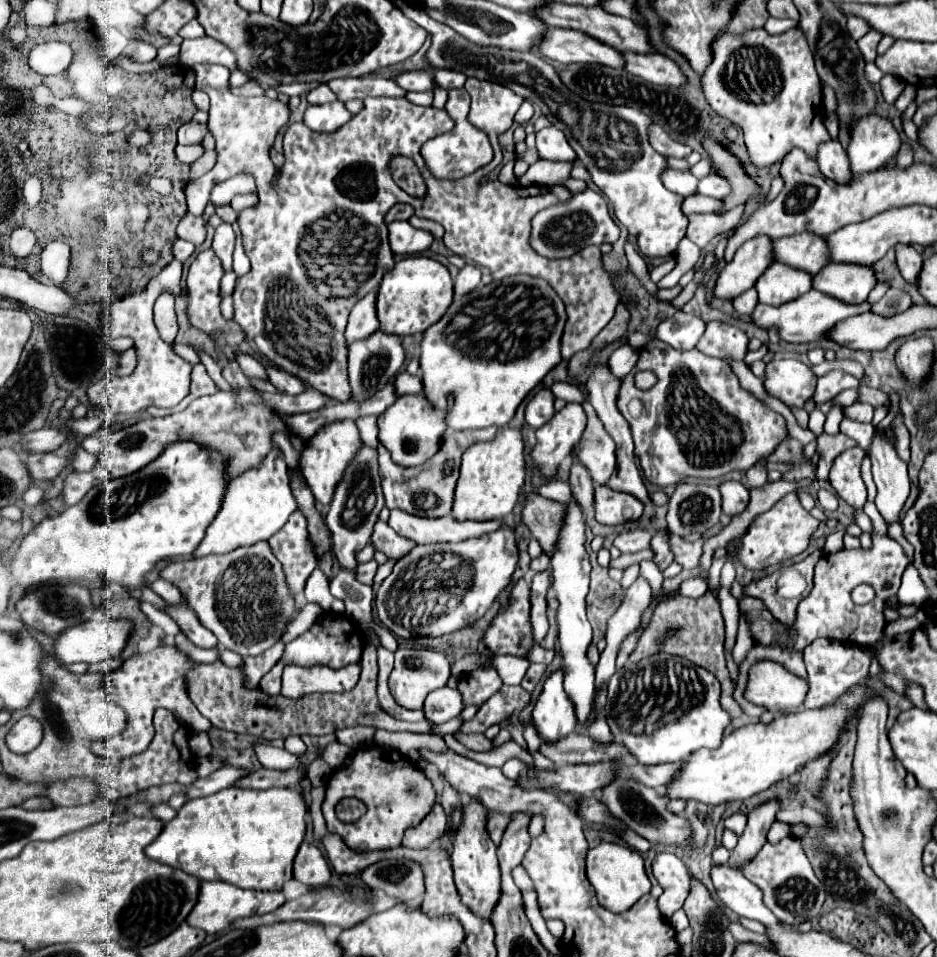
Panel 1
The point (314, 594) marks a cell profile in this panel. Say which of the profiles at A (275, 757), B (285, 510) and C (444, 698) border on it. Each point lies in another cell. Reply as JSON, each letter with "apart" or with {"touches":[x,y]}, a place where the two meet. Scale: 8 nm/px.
{"A":"apart","B":"apart","C":"apart"}

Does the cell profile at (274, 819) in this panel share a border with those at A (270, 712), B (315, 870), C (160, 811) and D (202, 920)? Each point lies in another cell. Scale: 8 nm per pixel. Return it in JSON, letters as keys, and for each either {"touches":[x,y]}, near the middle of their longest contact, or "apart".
{"A":"apart","B":{"touches":[294,857]},"C":{"touches":[171,819]},"D":{"touches":[239,887]}}

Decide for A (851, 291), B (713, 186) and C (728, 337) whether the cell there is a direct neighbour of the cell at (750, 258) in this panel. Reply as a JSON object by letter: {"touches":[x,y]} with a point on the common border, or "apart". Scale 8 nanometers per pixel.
{"A":"apart","B":"apart","C":"apart"}

